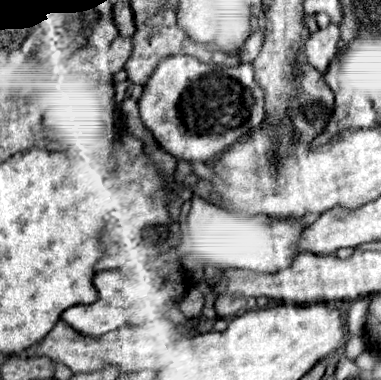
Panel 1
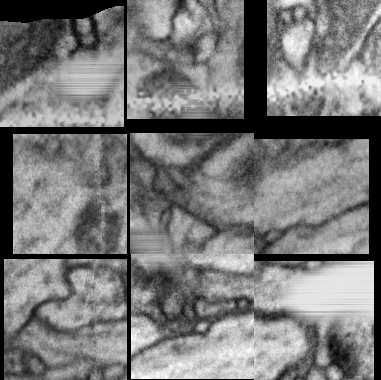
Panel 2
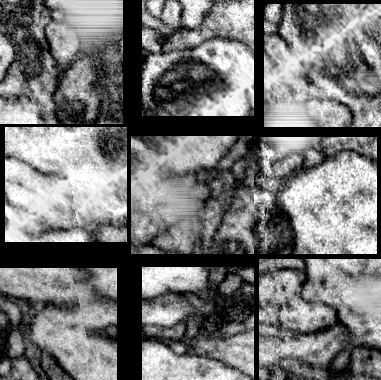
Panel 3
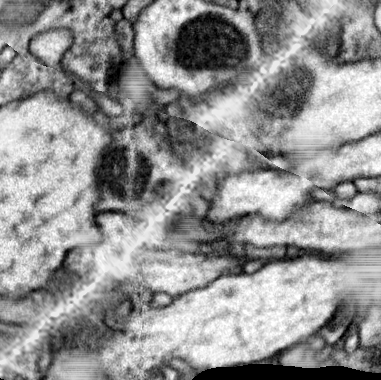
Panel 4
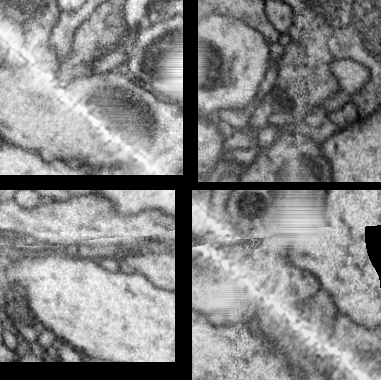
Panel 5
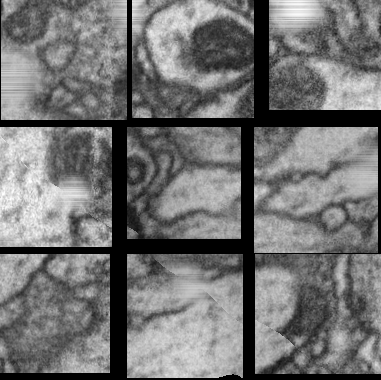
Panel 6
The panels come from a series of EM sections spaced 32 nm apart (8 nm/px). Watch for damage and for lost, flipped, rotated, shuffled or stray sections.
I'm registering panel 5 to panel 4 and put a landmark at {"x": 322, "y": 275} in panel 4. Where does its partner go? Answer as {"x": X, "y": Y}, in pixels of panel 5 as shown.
{"x": 41, "y": 271}

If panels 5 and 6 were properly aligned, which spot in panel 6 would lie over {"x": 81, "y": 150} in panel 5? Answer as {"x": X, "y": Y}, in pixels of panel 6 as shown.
{"x": 290, "y": 165}

